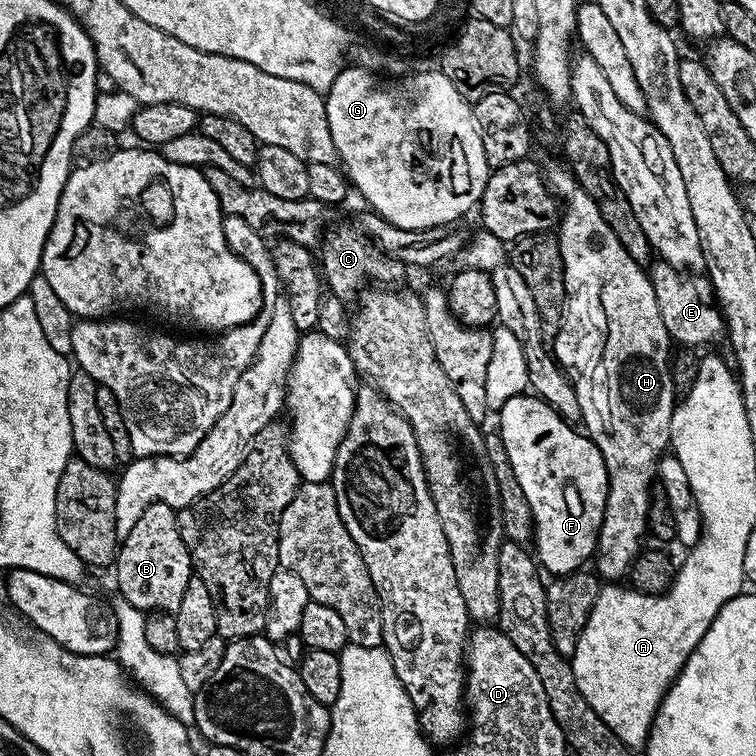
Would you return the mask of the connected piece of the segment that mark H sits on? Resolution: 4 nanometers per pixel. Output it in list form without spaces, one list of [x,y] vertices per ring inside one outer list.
[[[557,162],[557,164],[552,164],[549,168],[546,168],[546,179],[548,187],[552,189],[553,193],[562,198],[562,219],[558,224],[558,239],[562,250],[562,258],[564,259],[564,311],[560,318],[560,326],[557,328],[554,337],[554,343],[556,343],[556,348],[554,344],[554,355],[557,364],[564,369],[568,379],[572,381],[576,388],[583,431],[596,443],[598,450],[602,454],[602,462],[606,462],[608,493],[606,494],[602,526],[596,539],[594,553],[594,565],[596,564],[596,568],[594,567],[594,572],[601,581],[620,582],[627,577],[629,570],[632,569],[632,564],[636,561],[636,557],[642,551],[640,543],[643,542],[644,536],[646,540],[646,533],[648,532],[648,497],[650,489],[658,476],[660,458],[665,455],[672,439],[672,410],[678,403],[678,393],[672,387],[670,352],[668,356],[670,337],[666,326],[662,326],[662,314],[658,314],[658,298],[654,298],[651,275],[645,271],[641,264],[634,262],[634,258],[630,258],[630,254],[626,254],[626,250],[622,250],[622,242],[618,242],[614,230],[610,230],[610,226],[606,226],[606,218],[602,218],[602,214],[598,214],[598,206],[594,206],[594,198],[590,198],[590,194],[586,194],[586,190],[582,190],[582,186],[574,178],[572,171],[563,163]]]

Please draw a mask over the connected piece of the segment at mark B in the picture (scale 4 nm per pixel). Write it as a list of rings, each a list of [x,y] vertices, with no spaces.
[[[145,504],[139,510],[140,517],[132,529],[125,536],[123,533],[114,561],[119,595],[139,612],[174,614],[182,606],[182,594],[186,594],[186,586],[194,575],[192,559],[176,521],[177,509],[169,504]]]

